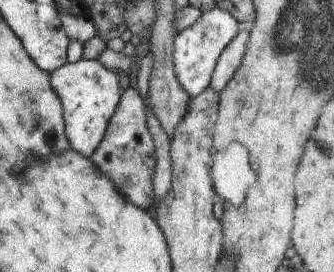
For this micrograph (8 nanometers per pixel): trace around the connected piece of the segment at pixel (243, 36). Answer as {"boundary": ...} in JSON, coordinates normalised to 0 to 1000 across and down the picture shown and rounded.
{"boundary":[[[716,110],[701,151],[665,188],[665,202],[653,217],[650,254],[641,257],[638,290],[629,305],[629,316],[656,346],[719,243],[740,180],[746,132],[737,110]]]}

